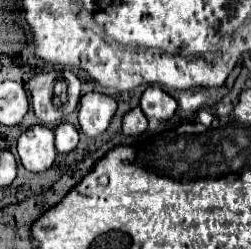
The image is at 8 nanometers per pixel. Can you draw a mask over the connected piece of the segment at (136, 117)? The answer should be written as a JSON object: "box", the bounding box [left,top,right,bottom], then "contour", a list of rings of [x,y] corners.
{"box":[122,107,148,135],"contour":[[[140,107],[130,109],[130,111],[124,115],[124,119],[122,119],[122,131],[124,131],[126,135],[144,133],[146,127],[148,127],[148,119],[146,119],[146,115],[142,113]]]}

